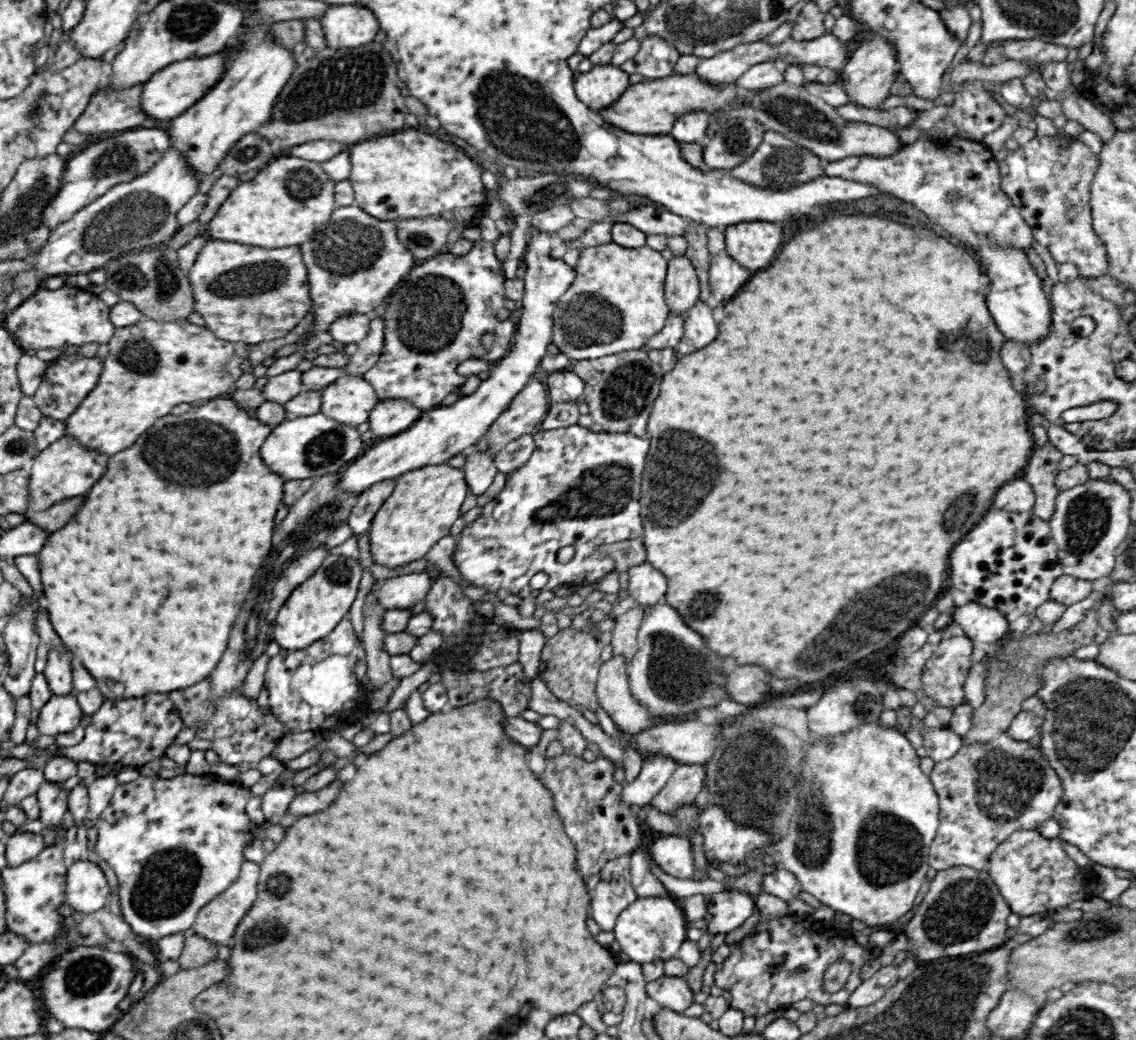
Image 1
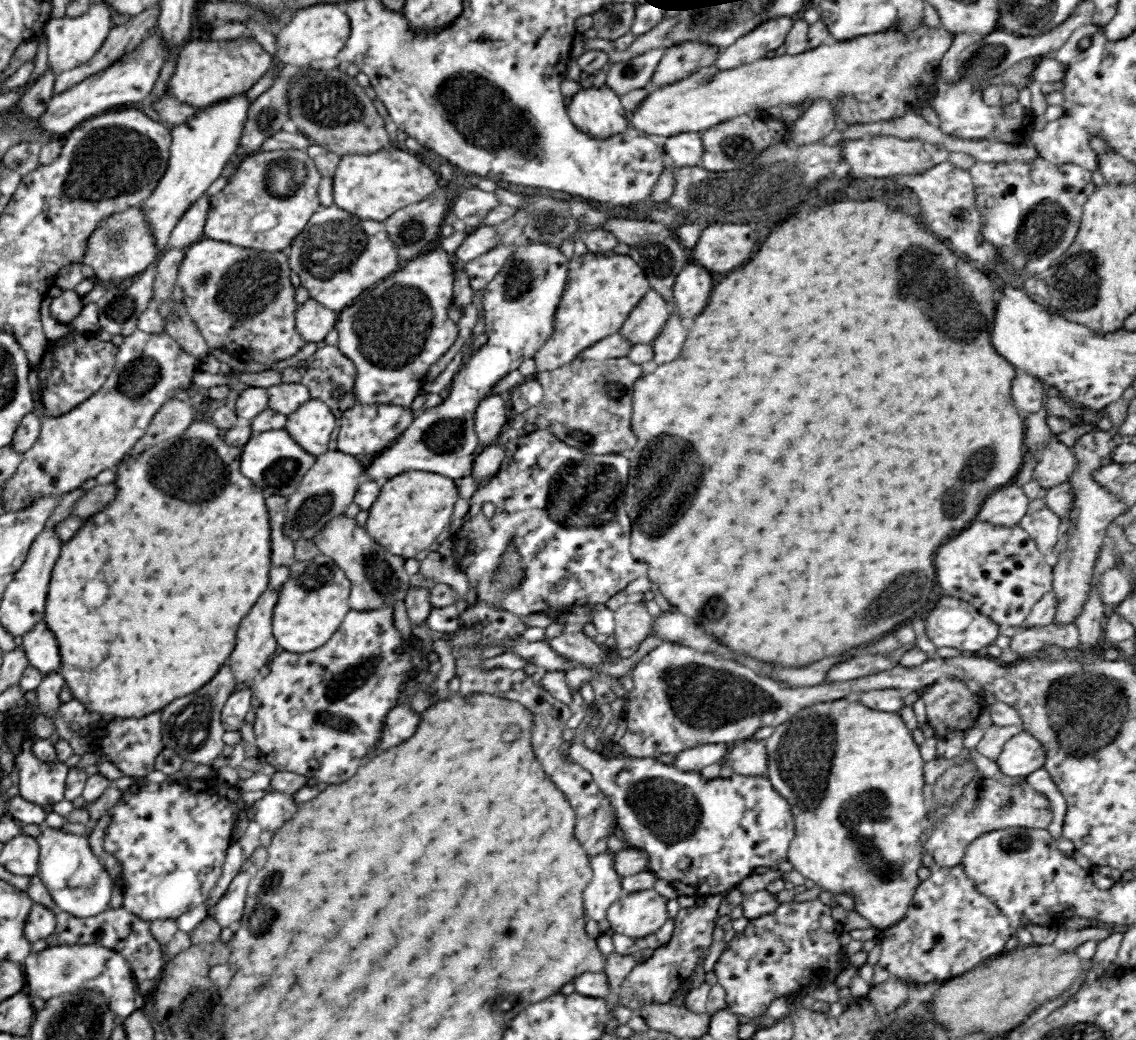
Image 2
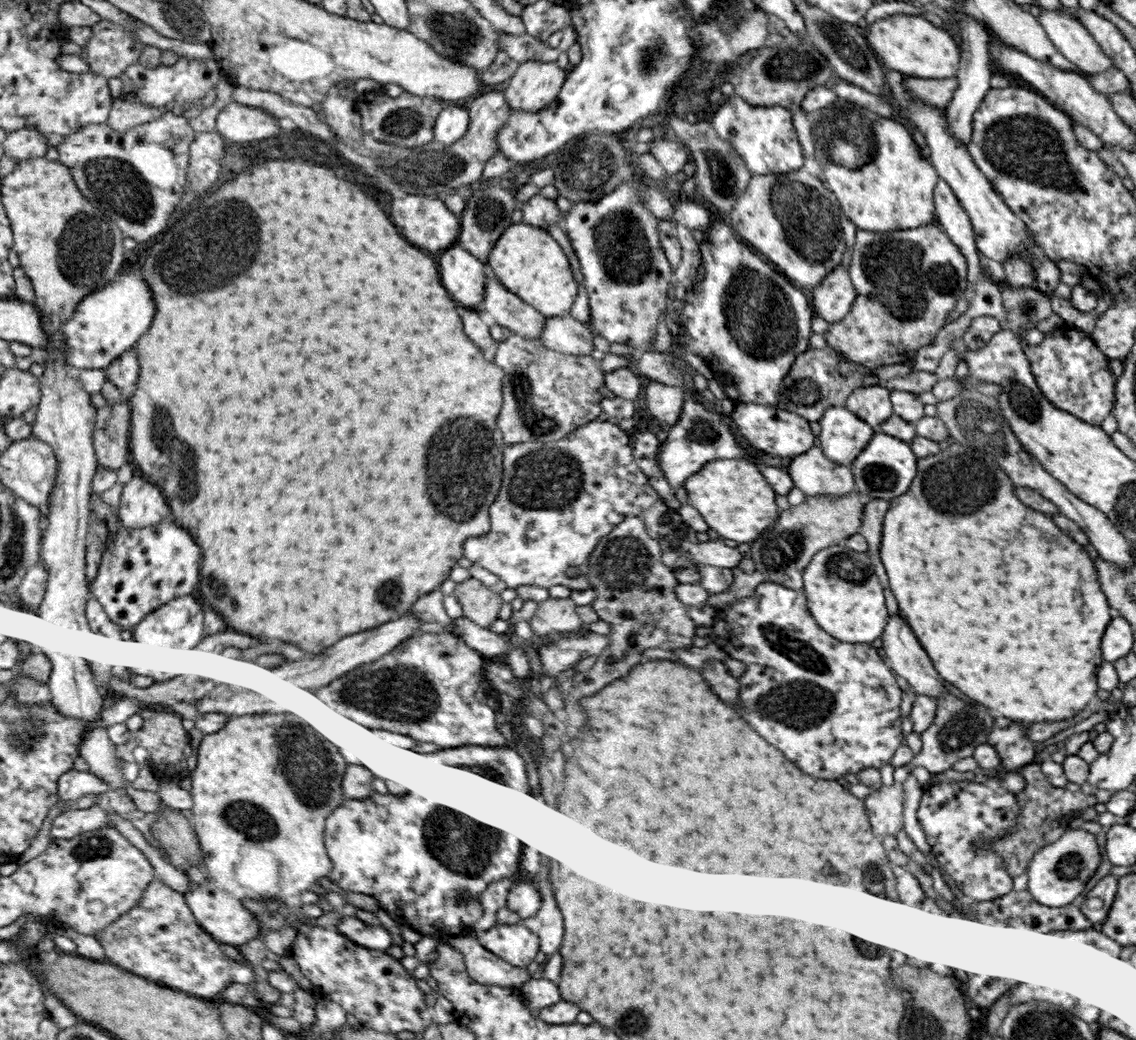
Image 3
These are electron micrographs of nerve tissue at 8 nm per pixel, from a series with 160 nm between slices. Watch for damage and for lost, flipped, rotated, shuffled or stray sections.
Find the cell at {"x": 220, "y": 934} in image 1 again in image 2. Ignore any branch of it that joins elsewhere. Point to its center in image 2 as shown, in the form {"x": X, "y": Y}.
{"x": 230, "y": 909}

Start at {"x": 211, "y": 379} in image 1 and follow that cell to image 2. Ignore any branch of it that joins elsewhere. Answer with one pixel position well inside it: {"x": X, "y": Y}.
{"x": 72, "y": 448}

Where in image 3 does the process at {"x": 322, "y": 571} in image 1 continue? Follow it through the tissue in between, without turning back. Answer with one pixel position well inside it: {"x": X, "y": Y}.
{"x": 846, "y": 600}

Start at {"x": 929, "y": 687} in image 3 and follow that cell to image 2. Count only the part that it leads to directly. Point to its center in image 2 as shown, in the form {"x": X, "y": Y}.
{"x": 255, "y": 645}

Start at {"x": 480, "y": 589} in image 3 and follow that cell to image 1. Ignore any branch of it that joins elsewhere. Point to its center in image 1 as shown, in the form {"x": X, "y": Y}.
{"x": 624, "y": 628}

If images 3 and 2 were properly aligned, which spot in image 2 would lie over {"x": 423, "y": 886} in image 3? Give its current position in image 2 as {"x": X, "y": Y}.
{"x": 714, "y": 857}

